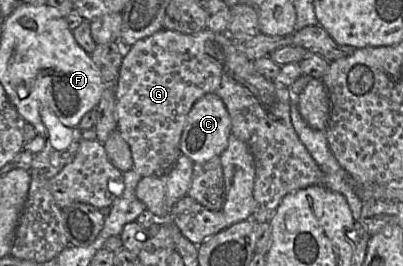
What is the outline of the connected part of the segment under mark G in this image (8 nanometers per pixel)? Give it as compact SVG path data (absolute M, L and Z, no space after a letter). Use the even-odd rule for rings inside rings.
M206 28L193 34L161 29L142 38L124 50L119 75L114 86L117 129L130 146L133 168L141 176L163 178L181 155L180 141L183 127L193 104L207 93L218 95L231 117L231 134L247 144L255 161L253 189L255 222L270 222L283 198L292 192L323 185L324 175L299 139L290 116L289 91L260 75L248 59L234 46L228 33Z

